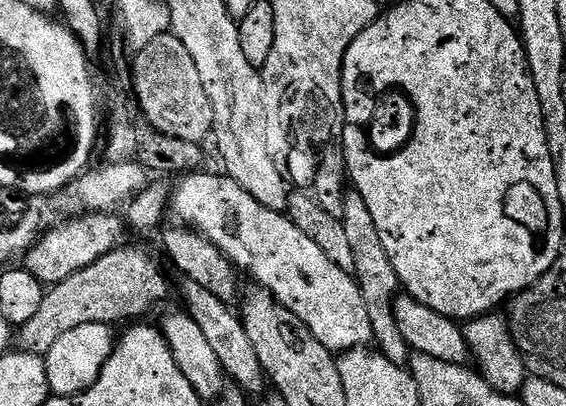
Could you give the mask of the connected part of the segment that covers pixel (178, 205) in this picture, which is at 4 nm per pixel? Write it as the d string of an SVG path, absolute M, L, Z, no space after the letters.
M189 173L176 188L171 191L171 211L178 215L182 224L188 225L192 230L201 234L215 244L219 250L228 257L233 266L250 275L254 284L268 289L275 298L282 303L303 325L315 333L319 345L328 351L340 353L349 351L352 347L369 347L373 343L373 330L371 317L367 317L367 305L361 296L361 290L356 278L350 272L339 269L303 229L299 229L289 220L288 214L267 209L267 205L259 205L243 185L236 183L224 173L218 175L201 175L202 173Z

